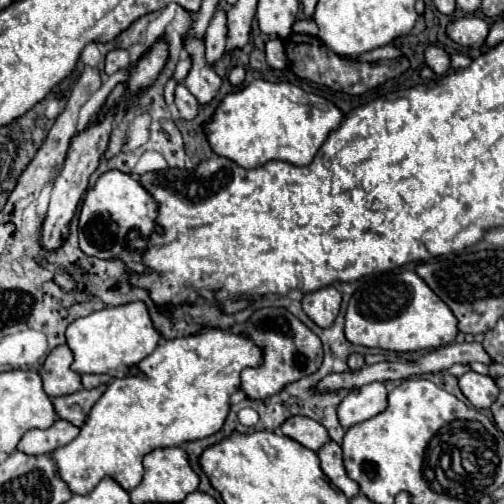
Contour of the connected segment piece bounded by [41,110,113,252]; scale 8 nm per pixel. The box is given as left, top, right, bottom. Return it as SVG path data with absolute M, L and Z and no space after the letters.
M113 110L105 116L103 122L99 122L99 124L89 124L89 128L87 128L85 132L73 136L71 146L69 146L67 160L65 160L63 170L59 172L59 176L57 176L57 180L55 180L55 186L53 186L53 192L51 192L49 214L47 214L47 218L45 218L43 236L41 236L41 248L43 248L43 250L55 252L55 250L67 240L71 220L73 220L73 216L75 216L75 210L77 210L77 204L79 204L81 196L83 196L85 190L87 190L89 176L91 176L91 174L95 172L95 168L99 166L99 158L101 158L101 154L103 154L105 148L107 148L109 134L111 134L111 126L113 126Z

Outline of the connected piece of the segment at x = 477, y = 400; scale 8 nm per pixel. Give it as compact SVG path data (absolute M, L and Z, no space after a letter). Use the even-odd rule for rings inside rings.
M467 372L459 378L459 388L475 408L489 408L497 396L499 388L491 376L481 376L477 372Z

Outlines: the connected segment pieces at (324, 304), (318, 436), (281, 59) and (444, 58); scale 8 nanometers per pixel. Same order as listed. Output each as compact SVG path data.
M327 286L315 292L309 292L303 296L303 312L319 326L319 328L329 328L333 320L339 314L339 304L341 304L341 294L337 288Z
M293 416L293 420L287 420L281 426L281 430L285 436L289 436L291 440L299 442L301 446L305 446L313 452L319 452L321 446L325 446L329 442L329 434L325 432L325 428L305 416Z
M269 40L265 44L265 54L267 54L267 64L273 70L285 70L287 68L287 60L285 60L285 50L283 44L279 40Z
M427 46L427 48L425 48L425 62L427 62L427 66L429 66L435 74L439 74L439 76L447 74L449 68L451 68L451 58L449 58L449 54L447 54L443 48L437 48L437 46Z

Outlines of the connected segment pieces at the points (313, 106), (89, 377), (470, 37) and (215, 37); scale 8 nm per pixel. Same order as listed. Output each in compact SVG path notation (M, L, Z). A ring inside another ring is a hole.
M253 80L251 84L243 86L241 90L235 90L233 94L225 96L223 102L219 104L213 120L207 124L207 138L211 148L219 154L225 156L241 168L257 168L269 160L283 160L295 166L309 166L321 148L321 144L327 140L331 132L335 132L343 122L343 112L329 102L323 96L317 94L307 94L299 86L293 86L289 82L265 82L265 80Z
M83 374L81 378L83 378L83 388L87 388L87 390L97 388L99 384L109 384L109 380L111 380L105 374L101 374L101 376L97 376L97 374Z
M463 16L447 24L447 36L461 46L481 48L487 34L489 34L487 22L477 16Z
M215 12L207 32L205 32L205 62L209 68L223 58L223 34L225 34L225 14Z

